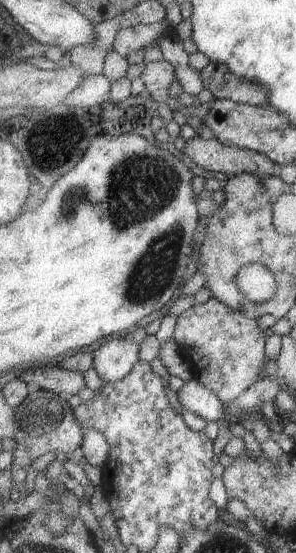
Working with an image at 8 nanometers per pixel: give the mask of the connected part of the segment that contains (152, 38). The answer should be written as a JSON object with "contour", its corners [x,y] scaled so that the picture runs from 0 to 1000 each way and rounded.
{"contour":[[[551,36],[534,43],[412,51],[392,65],[385,92],[399,94],[405,101],[432,105],[449,94],[466,94],[507,80],[534,78],[568,51],[584,54],[584,45],[571,36]]]}

